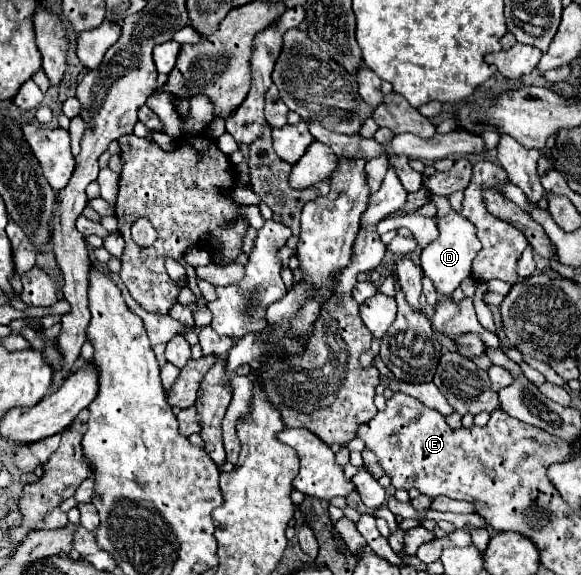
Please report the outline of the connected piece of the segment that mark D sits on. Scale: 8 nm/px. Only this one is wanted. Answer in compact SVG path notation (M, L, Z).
M451 210L447 216L439 216L437 218L437 228L439 228L437 240L427 244L421 252L421 268L423 268L425 276L431 278L431 282L435 284L439 294L451 296L451 292L467 276L471 276L471 264L473 264L473 258L477 256L481 244L479 244L475 226L465 216L461 216L459 212Z

